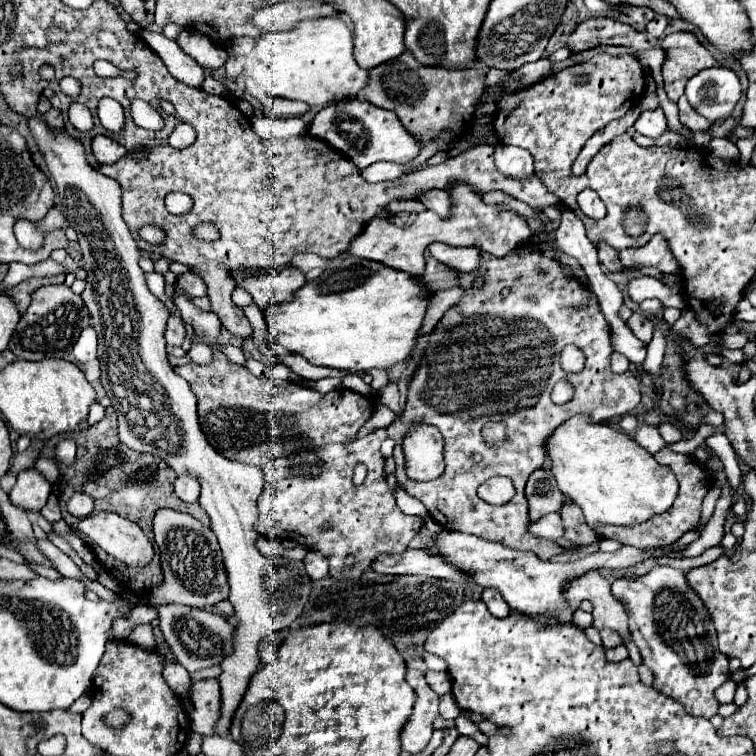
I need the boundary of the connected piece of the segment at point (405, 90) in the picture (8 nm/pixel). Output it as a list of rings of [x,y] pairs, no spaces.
[[[403,52],[391,62],[383,62],[369,70],[367,86],[357,94],[359,100],[369,100],[375,106],[393,110],[405,130],[415,136],[425,148],[445,132],[463,132],[473,120],[477,104],[485,92],[485,72],[479,68],[441,70],[419,64],[409,52]]]

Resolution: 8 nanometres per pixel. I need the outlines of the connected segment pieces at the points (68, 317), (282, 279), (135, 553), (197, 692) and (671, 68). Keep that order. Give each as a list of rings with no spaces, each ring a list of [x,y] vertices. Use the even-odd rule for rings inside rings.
[[[51,284],[33,292],[33,300],[27,312],[21,316],[17,330],[9,342],[9,350],[19,360],[43,360],[43,358],[67,358],[75,338],[89,326],[89,312],[79,294],[67,284]]]
[[[291,266],[283,268],[279,274],[273,274],[273,276],[267,274],[267,276],[257,276],[249,280],[237,278],[237,286],[245,288],[253,296],[253,302],[263,312],[263,316],[273,304],[291,302],[295,294],[301,290],[299,286],[303,286],[305,282],[307,282],[305,276]]]
[[[99,512],[81,519],[78,522],[78,531],[86,534],[107,554],[125,562],[127,566],[147,566],[155,556],[153,546],[143,530],[135,526],[135,522],[115,512]],[[107,516],[111,516],[111,526]]]
[[[217,678],[207,680],[191,680],[189,698],[193,702],[191,728],[203,736],[211,736],[211,726],[215,726],[215,718],[219,718],[219,682]]]
[[[673,32],[667,36],[667,60],[663,64],[665,92],[671,102],[677,102],[685,90],[687,78],[703,68],[715,66],[717,60],[697,40],[693,32]]]

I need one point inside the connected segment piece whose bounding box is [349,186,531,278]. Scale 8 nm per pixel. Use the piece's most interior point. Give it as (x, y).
(473, 223)

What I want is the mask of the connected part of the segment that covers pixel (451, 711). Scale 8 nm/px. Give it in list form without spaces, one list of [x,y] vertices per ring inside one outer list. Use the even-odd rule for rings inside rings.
[[[451,692],[443,694],[443,696],[441,696],[441,704],[439,704],[439,714],[441,714],[445,720],[453,720],[453,718],[459,716],[459,712],[461,712],[461,708],[457,706],[453,694],[451,694]]]

